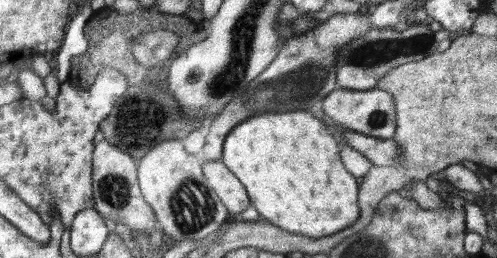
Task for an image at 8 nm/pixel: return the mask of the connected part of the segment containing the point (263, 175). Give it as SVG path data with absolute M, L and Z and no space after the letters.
M290 111L284 113L276 113L272 115L258 115L258 117L248 117L244 119L240 125L232 127L232 131L228 132L223 143L223 165L244 185L247 194L249 195L251 205L262 216L266 222L272 226L277 226L280 229L289 231L296 235L310 237L312 239L320 239L334 235L339 231L345 230L358 222L360 216L360 208L358 207L358 194L360 180L351 175L343 163L340 161L339 145L336 138L330 133L323 124L323 121L312 116L306 111Z

